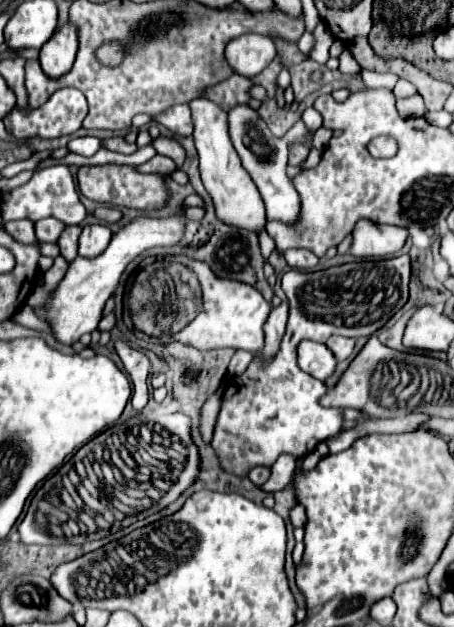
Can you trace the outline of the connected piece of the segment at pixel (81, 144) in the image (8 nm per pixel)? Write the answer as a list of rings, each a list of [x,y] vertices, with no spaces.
[[[87,135],[87,137],[77,137],[77,139],[71,139],[67,147],[69,147],[69,151],[73,151],[73,153],[79,153],[79,155],[83,155],[83,157],[91,157],[91,155],[95,155],[95,153],[99,151],[101,139],[91,137],[91,135]]]

